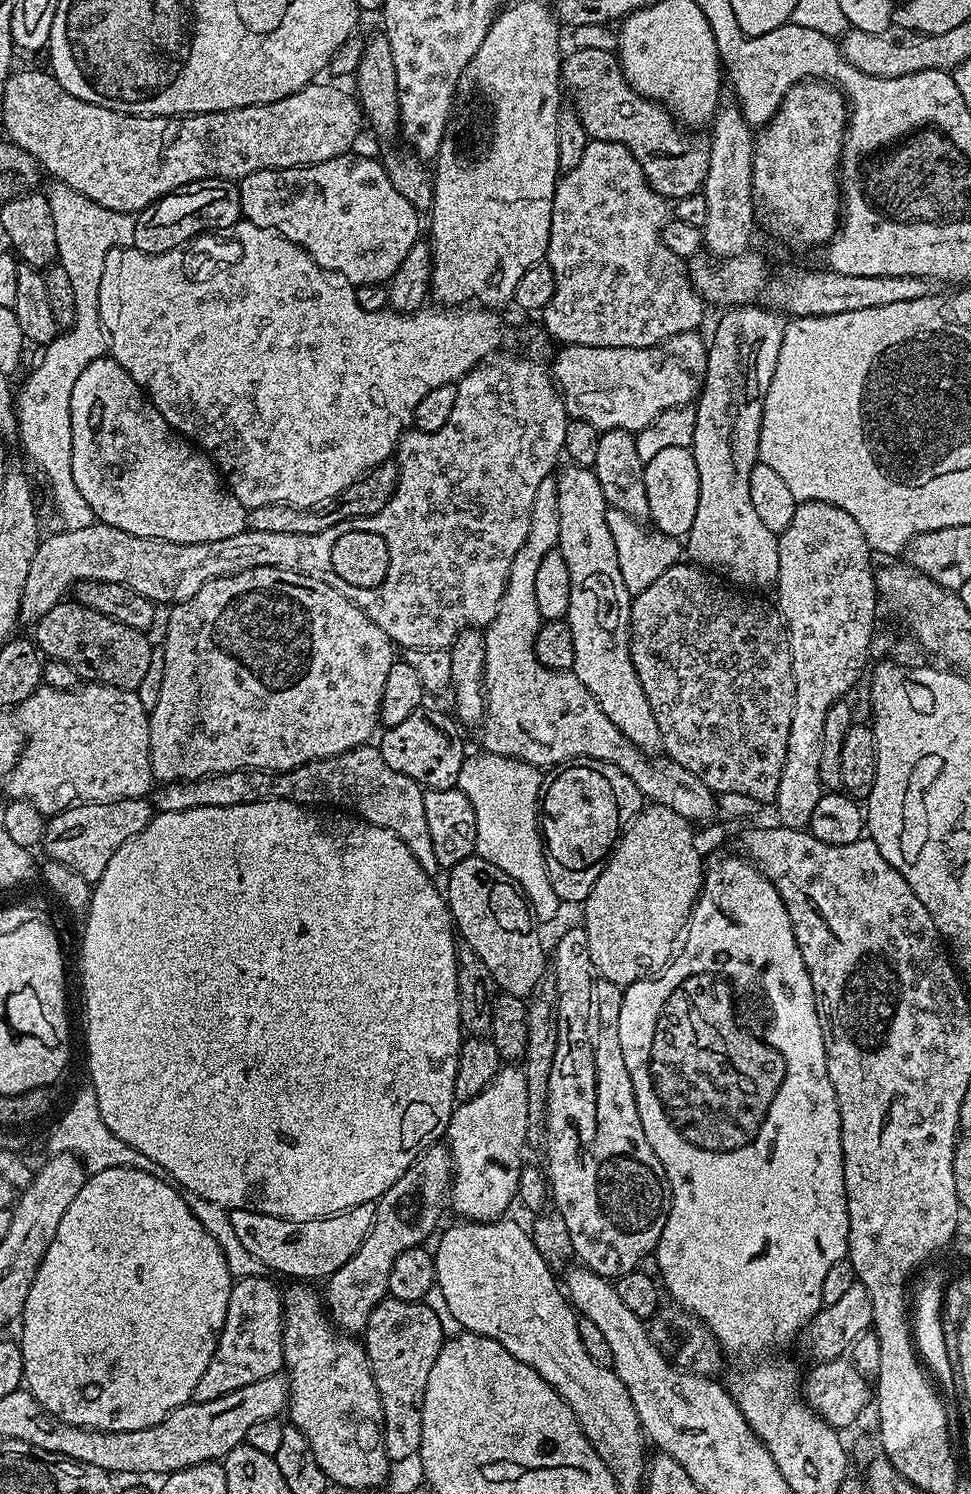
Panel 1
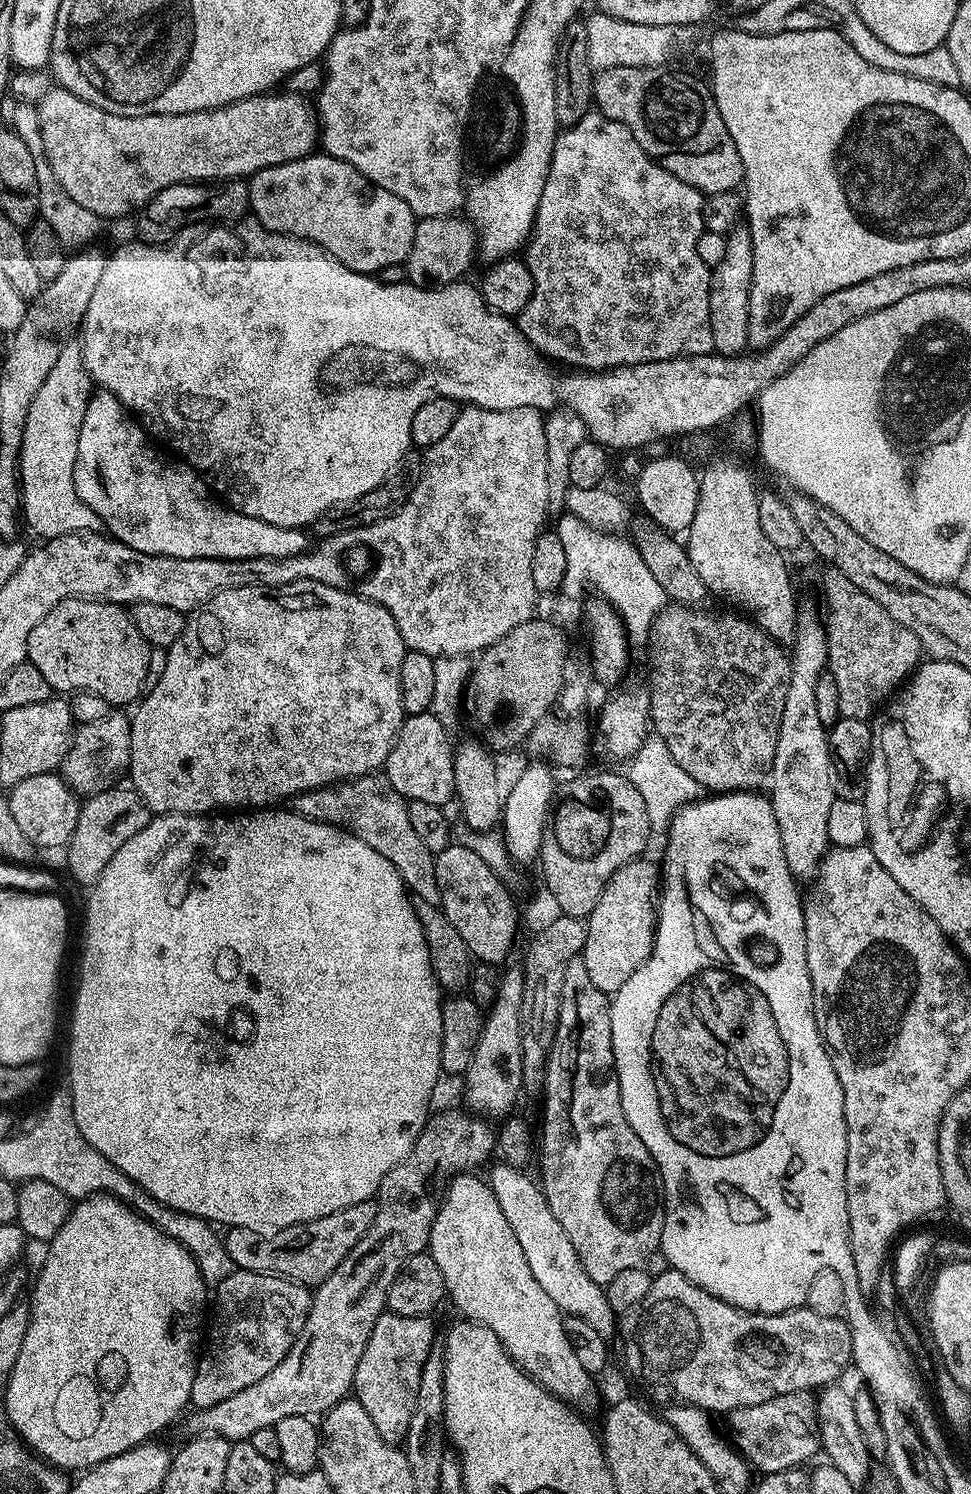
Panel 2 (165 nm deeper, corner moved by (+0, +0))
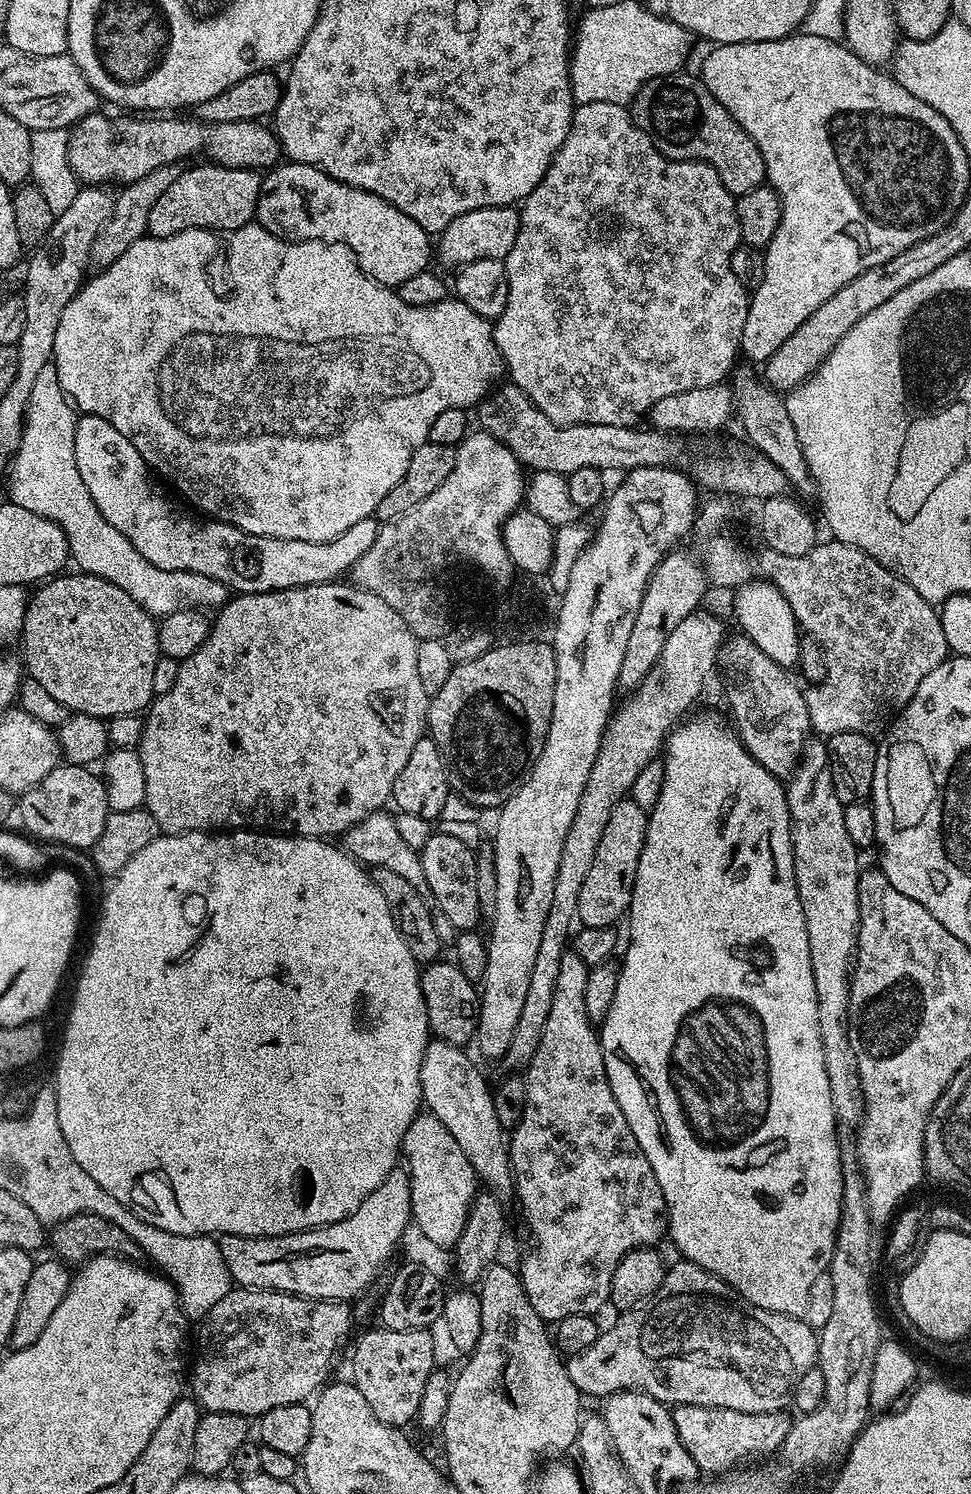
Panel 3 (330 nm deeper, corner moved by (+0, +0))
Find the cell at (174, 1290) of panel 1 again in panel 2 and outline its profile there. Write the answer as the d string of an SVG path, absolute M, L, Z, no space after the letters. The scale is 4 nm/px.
M107 1194L81 1199L66 1218L62 1230L58 1230L58 1234L51 1240L49 1248L52 1249L45 1254L44 1265L41 1266L40 1273L36 1276L36 1285L32 1288L28 1325L22 1338L22 1351L18 1353L18 1362L14 1362L14 1370L8 1383L2 1388L5 1412L3 1415L12 1425L17 1437L49 1465L60 1470L87 1470L96 1464L106 1462L106 1458L114 1458L126 1450L159 1437L156 1435L167 1424L174 1423L176 1415L184 1407L189 1407L196 1373L198 1345L202 1340L200 1323L204 1320L206 1285L196 1260L177 1240L170 1239L165 1232L158 1230L144 1217L133 1212L123 1200Z

